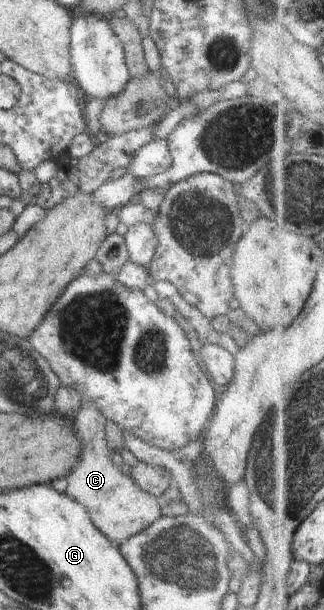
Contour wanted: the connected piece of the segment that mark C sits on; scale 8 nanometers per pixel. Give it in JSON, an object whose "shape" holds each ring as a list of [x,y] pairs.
{"shape":[[[83,399],[74,414],[74,426],[78,432],[82,444],[81,460],[78,465],[67,476],[68,487],[65,494],[76,500],[82,507],[86,508],[93,524],[114,544],[124,544],[124,542],[135,536],[138,532],[145,530],[162,516],[158,498],[147,494],[131,478],[125,468],[117,468],[111,462],[112,452],[106,441],[105,425],[106,418],[98,411],[97,405],[91,399]]]}

